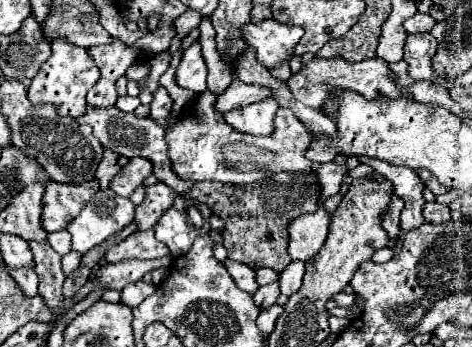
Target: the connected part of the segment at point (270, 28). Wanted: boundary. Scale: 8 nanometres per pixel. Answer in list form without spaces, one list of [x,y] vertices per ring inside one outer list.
[[[269,18],[257,24],[245,24],[241,28],[241,36],[249,46],[255,48],[257,60],[265,68],[275,68],[283,60],[291,58],[293,46],[303,36],[303,30],[297,26],[281,26]]]

